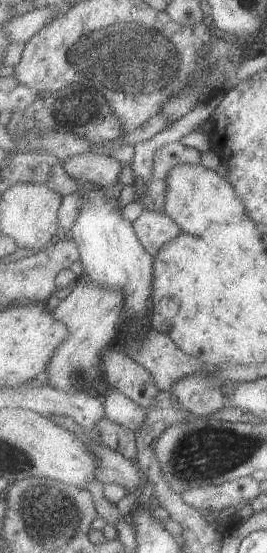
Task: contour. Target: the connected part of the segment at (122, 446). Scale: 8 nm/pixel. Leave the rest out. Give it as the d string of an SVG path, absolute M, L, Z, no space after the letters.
M109 417L100 421L97 431L102 435L106 446L122 453L127 459L139 459L137 431L129 429Z

